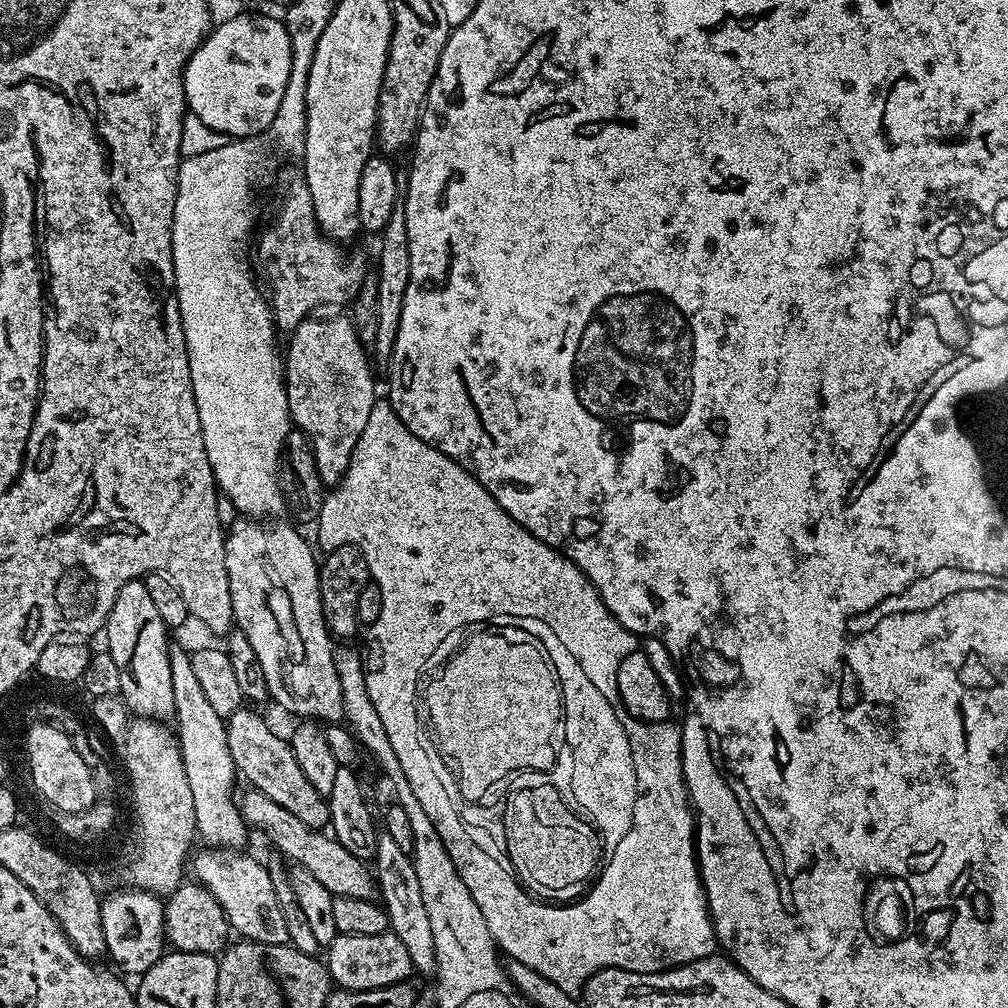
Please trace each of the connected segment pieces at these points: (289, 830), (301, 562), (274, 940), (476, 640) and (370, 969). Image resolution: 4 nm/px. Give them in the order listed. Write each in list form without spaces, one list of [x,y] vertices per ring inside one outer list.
[[[250,788],[247,791],[244,796],[241,795],[238,802],[240,813],[243,814],[245,823],[255,831],[256,829],[260,830],[270,840],[271,844],[275,847],[273,849],[281,857],[287,858],[295,864],[302,865],[306,870],[310,871],[314,878],[322,883],[322,886],[325,886],[335,896],[364,899],[371,899],[373,897],[376,890],[375,879],[365,861],[354,857],[354,854],[350,854],[345,847],[337,842],[335,837],[325,834],[323,831],[306,827],[294,814],[283,809],[278,803],[271,801],[270,798],[256,789]]]
[[[240,518],[227,529],[224,537],[224,561],[226,562],[226,574],[230,578],[230,598],[232,599],[232,618],[235,627],[241,628],[250,638],[250,646],[254,646],[254,654],[258,654],[258,666],[262,674],[266,674],[266,686],[269,697],[277,700],[282,707],[296,718],[311,718],[316,722],[323,722],[328,726],[336,726],[344,720],[342,710],[342,686],[338,686],[338,670],[336,669],[336,657],[334,655],[334,640],[328,634],[328,627],[322,614],[322,598],[320,597],[320,570],[318,556],[312,553],[313,545],[304,544],[304,540],[295,532],[297,529],[291,523],[276,524],[280,522],[261,522],[256,518]]]
[[[205,847],[204,852],[197,851],[190,860],[190,872],[195,883],[202,885],[214,898],[228,919],[229,929],[240,932],[244,924],[248,927],[247,935],[258,944],[287,944],[286,921],[282,919],[282,910],[274,894],[274,882],[270,882],[267,867],[252,868],[244,876],[244,860],[236,850]]]
[[[387,402],[374,404],[370,412],[369,422],[366,423],[366,428],[362,430],[362,434],[358,438],[348,462],[345,464],[344,476],[337,481],[331,491],[324,497],[320,516],[314,521],[315,528],[317,540],[315,540],[315,543],[317,545],[320,543],[321,549],[327,550],[337,548],[343,544],[352,544],[358,550],[362,550],[362,558],[366,558],[371,583],[376,584],[382,594],[382,610],[376,621],[367,629],[368,650],[366,650],[366,654],[367,657],[376,658],[379,661],[382,661],[385,657],[388,659],[397,658],[396,663],[398,666],[394,668],[394,672],[391,672],[389,669],[380,668],[378,664],[371,665],[365,661],[366,694],[370,694],[370,702],[402,702],[404,700],[402,698],[404,686],[416,686],[416,684],[418,686],[428,686],[428,722],[416,724],[416,722],[410,720],[408,732],[404,732],[404,744],[396,744],[394,754],[398,758],[398,766],[402,766],[402,774],[406,774],[406,782],[410,782],[410,790],[414,790],[414,795],[418,797],[418,803],[422,805],[422,810],[426,810],[430,822],[434,822],[434,830],[438,830],[438,838],[442,838],[442,842],[446,846],[446,850],[450,854],[462,882],[466,882],[466,890],[470,890],[474,902],[478,902],[478,910],[482,910],[482,918],[486,918],[486,926],[496,942],[497,949],[505,957],[530,966],[530,970],[538,970],[538,974],[542,974],[542,978],[550,978],[550,982],[562,986],[562,990],[573,994],[579,993],[584,985],[588,983],[589,978],[595,972],[601,972],[604,968],[621,968],[631,972],[654,972],[657,971],[660,965],[679,966],[713,955],[718,948],[716,931],[712,928],[712,916],[708,913],[708,900],[704,897],[704,884],[700,880],[700,869],[696,863],[694,813],[690,807],[688,789],[684,786],[684,767],[682,766],[682,754],[680,753],[680,728],[677,725],[672,725],[672,722],[648,723],[644,720],[638,720],[624,708],[619,698],[615,672],[618,670],[619,663],[628,654],[637,651],[638,638],[633,632],[626,630],[622,626],[622,622],[618,622],[610,614],[606,602],[602,602],[598,590],[590,582],[590,578],[584,576],[584,571],[573,560],[569,560],[560,549],[551,548],[546,542],[534,538],[534,534],[530,534],[530,530],[526,530],[518,522],[514,522],[514,518],[510,518],[510,514],[506,514],[506,510],[502,510],[502,506],[498,506],[498,502],[492,497],[490,490],[486,490],[486,486],[480,479],[473,476],[471,472],[467,472],[458,461],[442,454],[434,446],[422,442],[422,438],[410,434],[410,430],[406,430],[406,426],[398,418],[398,414],[392,409],[392,405]]]
[[[391,930],[382,934],[354,934],[334,938],[334,942],[326,945],[326,965],[331,976],[331,983],[336,988],[346,990],[374,990],[391,984],[403,984],[413,975],[410,954],[406,954],[406,946],[402,946],[402,938],[398,938]]]

